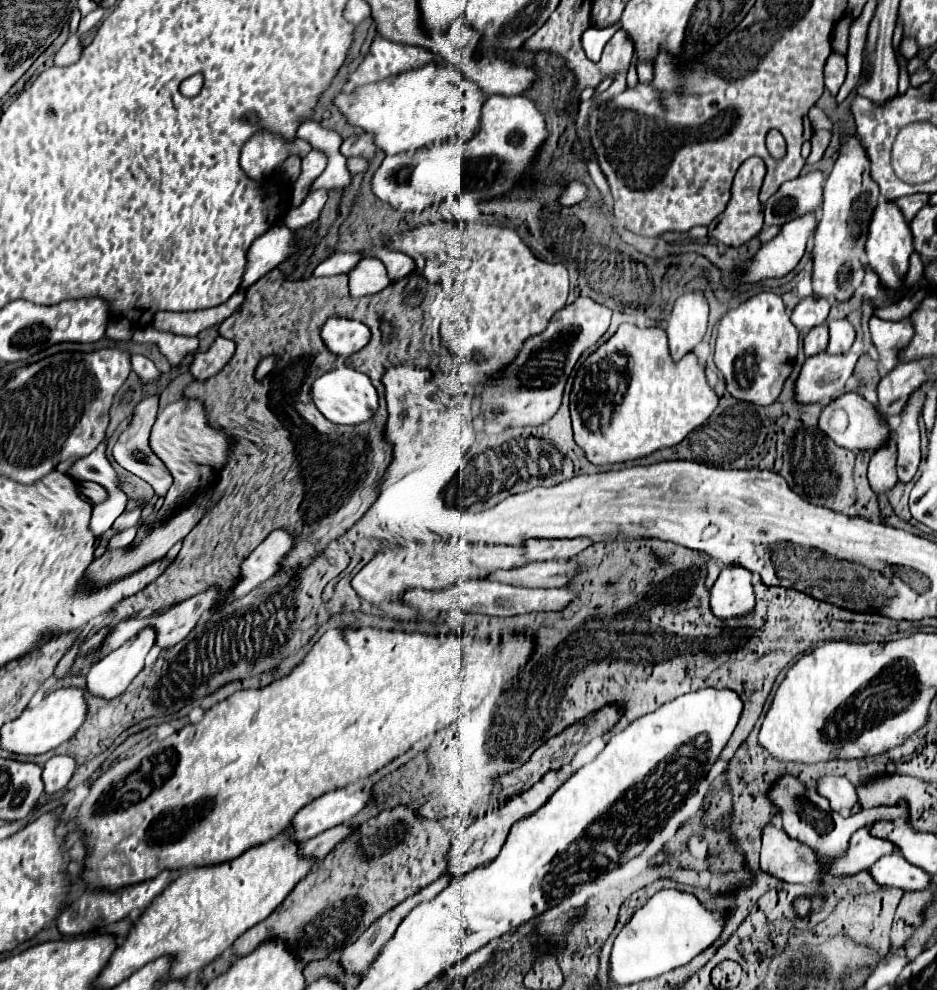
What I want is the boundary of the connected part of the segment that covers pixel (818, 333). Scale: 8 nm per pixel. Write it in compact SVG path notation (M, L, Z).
M818 325L818 327L814 327L814 329L806 335L806 339L804 339L804 353L806 353L806 357L812 357L812 355L816 355L816 353L826 351L828 339L830 339L830 335L828 335L828 325Z

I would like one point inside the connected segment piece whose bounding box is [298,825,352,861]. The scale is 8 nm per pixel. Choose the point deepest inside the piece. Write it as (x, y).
(317, 848)

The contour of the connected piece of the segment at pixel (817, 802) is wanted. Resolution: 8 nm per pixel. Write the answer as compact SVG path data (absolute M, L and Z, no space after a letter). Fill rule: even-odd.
M782 775L780 779L776 779L768 791L768 799L774 807L778 807L778 815L782 819L782 827L788 833L788 837L798 839L808 847L814 847L814 851L822 851L822 855L840 855L842 851L846 851L850 835L860 827L868 827L870 823L874 823L874 819L908 819L904 807L878 807L878 811L860 811L844 817L832 811L826 805L826 799L818 795L814 787L808 789L794 775Z

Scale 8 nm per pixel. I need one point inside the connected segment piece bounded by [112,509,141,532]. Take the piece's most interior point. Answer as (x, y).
(127, 519)

